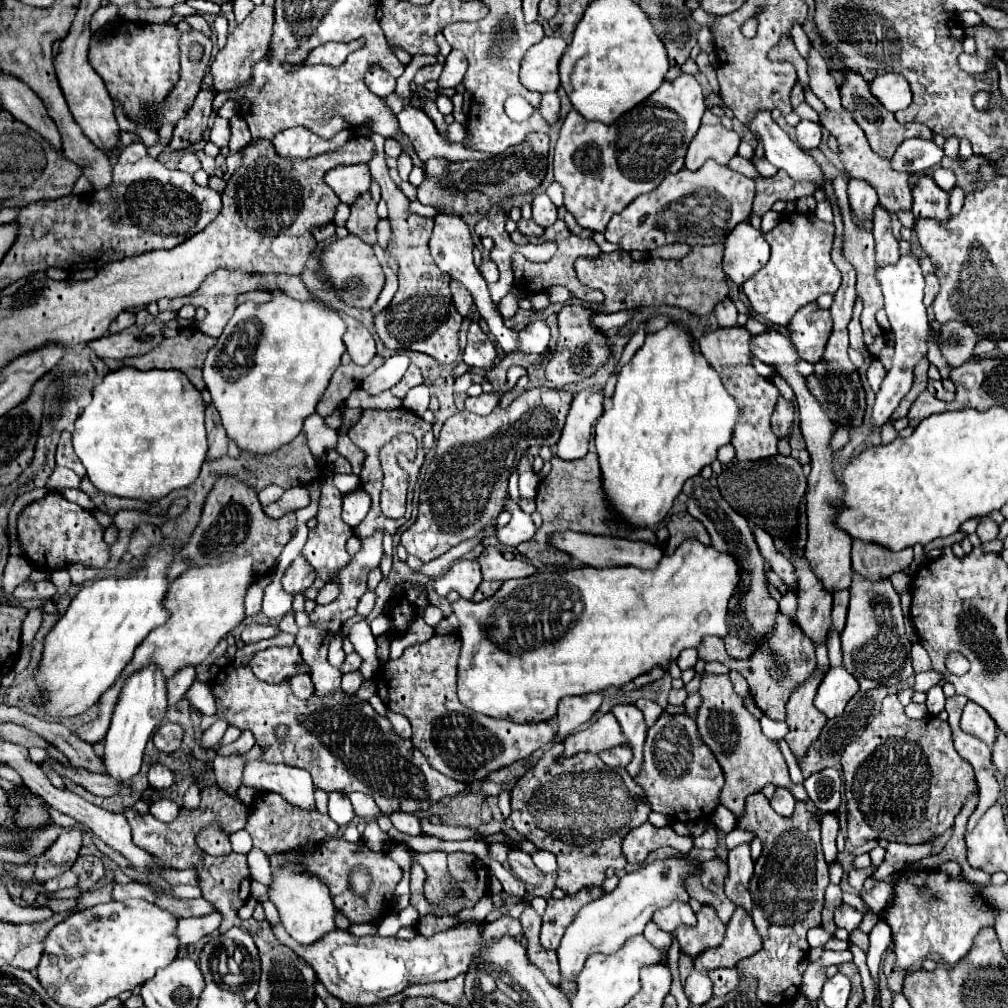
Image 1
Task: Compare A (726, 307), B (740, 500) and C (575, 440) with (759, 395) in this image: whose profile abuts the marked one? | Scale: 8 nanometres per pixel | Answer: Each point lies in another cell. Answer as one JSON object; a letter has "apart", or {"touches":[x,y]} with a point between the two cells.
{"A":{"touches":[726,327]},"B":{"touches":[756,459]},"C":{"touches":[725,389]}}

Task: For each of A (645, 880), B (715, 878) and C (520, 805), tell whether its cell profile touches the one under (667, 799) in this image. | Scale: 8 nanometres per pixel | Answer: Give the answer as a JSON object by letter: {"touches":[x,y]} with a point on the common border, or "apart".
{"A":"apart","B":"apart","C":{"touches":[643,794]}}

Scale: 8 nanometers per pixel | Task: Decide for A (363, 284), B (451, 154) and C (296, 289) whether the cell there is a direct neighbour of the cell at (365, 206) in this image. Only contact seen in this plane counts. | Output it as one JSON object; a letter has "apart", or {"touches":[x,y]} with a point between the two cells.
{"A":{"touches":[361,239]},"B":"apart","C":"apart"}

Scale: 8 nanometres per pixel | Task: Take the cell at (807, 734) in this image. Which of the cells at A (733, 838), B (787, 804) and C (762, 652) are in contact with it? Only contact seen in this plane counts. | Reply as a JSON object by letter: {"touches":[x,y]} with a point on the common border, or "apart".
{"A":"apart","B":"apart","C":{"touches":[794,691]}}

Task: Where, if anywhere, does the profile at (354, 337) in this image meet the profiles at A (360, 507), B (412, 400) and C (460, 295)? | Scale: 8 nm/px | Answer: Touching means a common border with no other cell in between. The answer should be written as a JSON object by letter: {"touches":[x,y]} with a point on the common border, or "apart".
{"A":"apart","B":"apart","C":"apart"}

